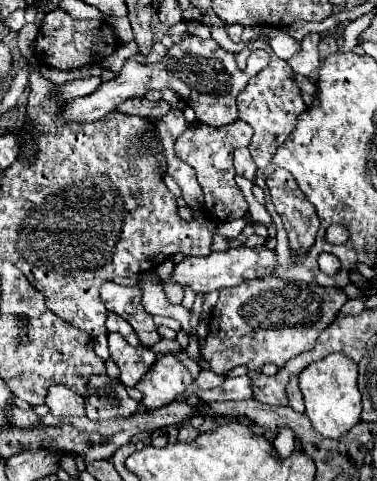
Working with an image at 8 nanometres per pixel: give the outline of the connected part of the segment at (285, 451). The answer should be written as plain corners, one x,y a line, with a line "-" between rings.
280,430
272,444
274,444
274,450
280,458
288,458
294,452
294,446
296,446
294,432
292,430

